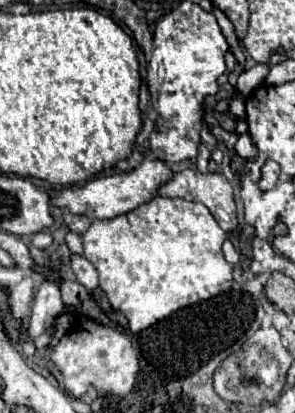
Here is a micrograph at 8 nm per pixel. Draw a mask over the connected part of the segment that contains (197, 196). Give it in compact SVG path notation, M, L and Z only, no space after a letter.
M191 169L175 173L173 179L159 189L159 195L203 203L205 207L209 207L219 227L227 233L237 229L239 225L233 185L223 173L199 173Z

